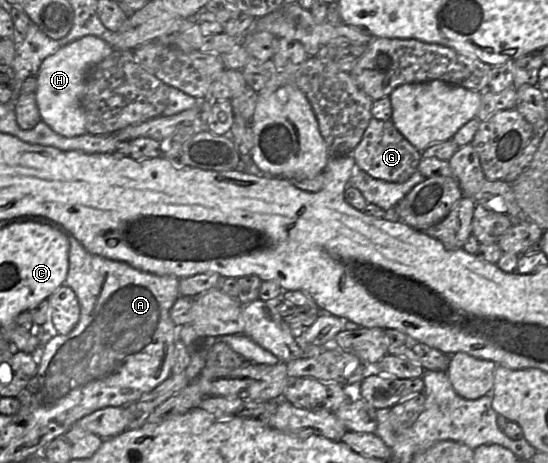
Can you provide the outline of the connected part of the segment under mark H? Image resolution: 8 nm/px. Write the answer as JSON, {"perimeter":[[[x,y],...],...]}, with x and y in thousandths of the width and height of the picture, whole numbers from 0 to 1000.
{"perimeter":[[[168,76],[153,78],[113,102],[88,121],[68,160],[68,190],[62,199],[75,261],[99,285],[117,296],[142,296],[159,287],[157,253],[148,225],[162,151],[197,123],[208,104]]]}

